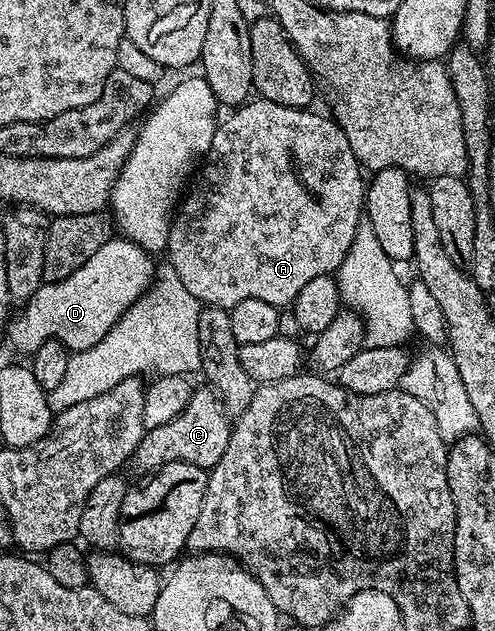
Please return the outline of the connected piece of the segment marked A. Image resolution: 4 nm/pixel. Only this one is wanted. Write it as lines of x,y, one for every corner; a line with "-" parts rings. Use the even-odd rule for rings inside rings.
251,99
234,111
228,112
231,114
227,118
224,116
218,122
206,158
189,192
178,206
165,250
166,260
173,267
173,271
177,271
177,279
181,279
181,283
185,283
186,290
203,305
216,305
218,309
229,311
245,299
262,299
264,303
287,307
295,302
297,295
301,295
301,287
305,287
305,283
334,274
341,267
365,215
365,173
359,160
353,155
349,147
349,139
345,139
345,131
339,126
338,121
330,116
322,117
313,110
314,108
311,107
294,109
285,107
281,103

